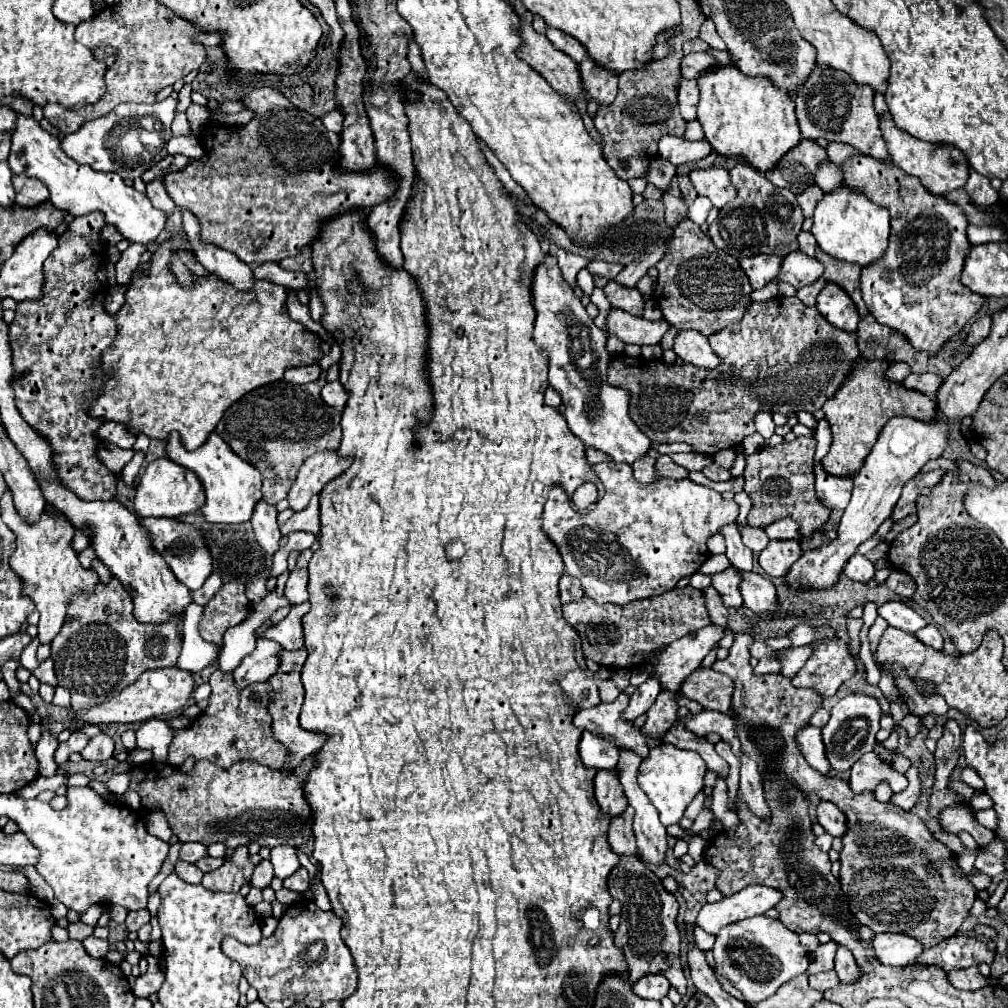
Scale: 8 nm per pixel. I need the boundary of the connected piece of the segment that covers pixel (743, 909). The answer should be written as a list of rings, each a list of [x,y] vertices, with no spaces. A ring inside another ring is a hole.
[[[750,885],[740,893],[724,897],[718,903],[706,903],[696,919],[696,925],[710,935],[718,935],[718,931],[730,923],[764,915],[782,899],[782,893],[762,885]]]

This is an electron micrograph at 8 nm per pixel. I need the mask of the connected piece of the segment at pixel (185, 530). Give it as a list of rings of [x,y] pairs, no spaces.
[[[140,519],[146,531],[150,531],[150,541],[154,551],[166,561],[170,571],[176,575],[180,583],[184,583],[190,591],[196,591],[204,585],[206,577],[212,573],[210,567],[210,551],[202,539],[202,533],[198,529],[192,529],[190,525],[176,521],[176,519]]]

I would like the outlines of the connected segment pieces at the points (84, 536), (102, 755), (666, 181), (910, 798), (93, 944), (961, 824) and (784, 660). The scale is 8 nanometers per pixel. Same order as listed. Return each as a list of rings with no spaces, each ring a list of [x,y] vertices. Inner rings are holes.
[[[74,527],[74,539],[70,543],[76,551],[82,551],[90,545],[90,531],[88,529],[80,529],[80,527]]]
[[[100,733],[100,735],[90,739],[90,743],[84,747],[84,751],[80,755],[86,761],[104,763],[104,761],[108,761],[112,757],[112,753],[114,753],[114,741],[106,733]]]
[[[656,157],[656,161],[650,163],[650,173],[648,173],[646,181],[656,185],[664,193],[670,187],[674,175],[676,175],[676,167],[672,163],[664,161],[662,157]]]
[[[912,765],[906,773],[906,779],[908,779],[908,787],[902,791],[902,793],[896,793],[892,795],[890,803],[902,807],[904,811],[910,811],[916,803],[916,799],[920,797],[920,779],[918,776],[918,769]]]
[[[88,937],[88,939],[84,939],[82,941],[84,943],[84,947],[86,947],[86,951],[88,951],[88,955],[92,955],[92,957],[96,957],[96,959],[102,959],[102,957],[106,957],[106,953],[110,951],[110,945],[108,945],[108,941],[102,941],[102,939],[98,939],[98,937]]]
[[[950,807],[950,809],[944,809],[942,811],[942,817],[940,817],[940,823],[942,823],[942,829],[950,831],[950,833],[960,833],[960,831],[968,831],[980,847],[986,847],[992,839],[994,839],[994,831],[982,827],[976,817],[972,815],[970,809],[966,807]]]
[[[810,645],[784,649],[784,651],[780,653],[780,657],[778,657],[778,661],[780,661],[780,665],[782,665],[782,673],[794,677],[794,675],[800,671],[800,667],[806,663],[806,659],[810,659],[812,651],[814,651],[814,647],[810,647]]]

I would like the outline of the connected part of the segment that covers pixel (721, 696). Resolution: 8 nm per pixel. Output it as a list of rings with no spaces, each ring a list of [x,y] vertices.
[[[696,669],[682,685],[682,693],[708,711],[720,711],[732,717],[734,681],[728,675],[714,669]]]

